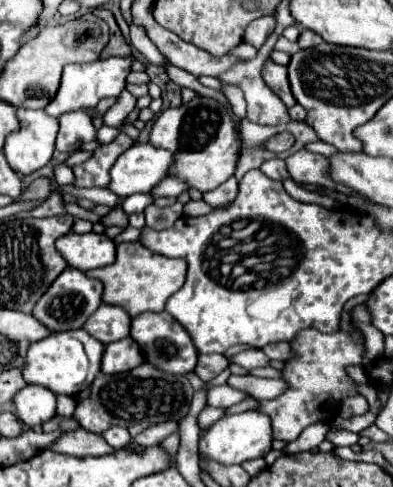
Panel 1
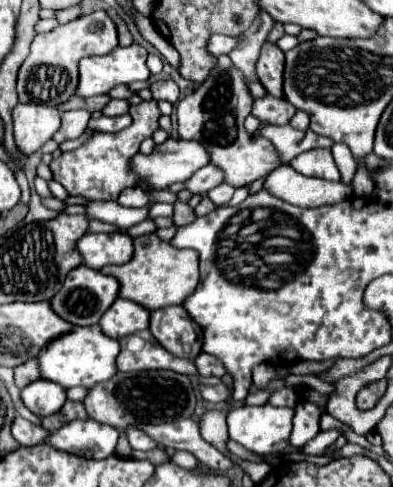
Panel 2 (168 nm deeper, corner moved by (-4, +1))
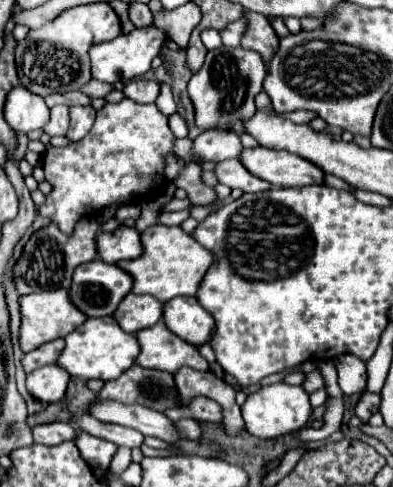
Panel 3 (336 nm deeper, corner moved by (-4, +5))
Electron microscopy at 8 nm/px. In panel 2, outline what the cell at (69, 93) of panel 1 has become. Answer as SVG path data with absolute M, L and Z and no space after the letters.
M118 46L104 56L88 56L80 60L80 78L76 96L88 98L108 94L118 84L130 84L136 80L148 80L150 70L146 68L148 52L138 46Z

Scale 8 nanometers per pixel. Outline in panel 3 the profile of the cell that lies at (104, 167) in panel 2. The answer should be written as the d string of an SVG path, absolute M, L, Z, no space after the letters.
M130 98L118 104L104 104L96 112L92 130L80 142L44 152L42 170L52 190L46 194L44 204L36 206L38 214L50 218L50 222L70 236L76 222L84 216L98 216L104 208L157 195L167 183L164 167L166 156L172 154L174 140L168 118L156 104L138 104Z

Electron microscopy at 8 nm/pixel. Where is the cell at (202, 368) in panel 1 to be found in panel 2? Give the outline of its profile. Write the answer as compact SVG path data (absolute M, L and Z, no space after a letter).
M202 352L202 354L194 360L194 364L196 364L196 370L198 370L198 374L200 374L202 378L208 378L208 376L218 376L218 378L222 378L224 372L226 372L224 364L222 364L216 356L212 356L212 354L208 354L208 352Z

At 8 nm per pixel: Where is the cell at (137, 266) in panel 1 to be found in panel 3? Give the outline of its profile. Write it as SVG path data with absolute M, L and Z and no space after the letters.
M150 226L142 232L144 254L136 260L122 260L118 266L134 278L134 294L152 294L158 300L168 302L174 296L196 296L196 290L212 264L212 252L198 244L192 234L180 226Z

